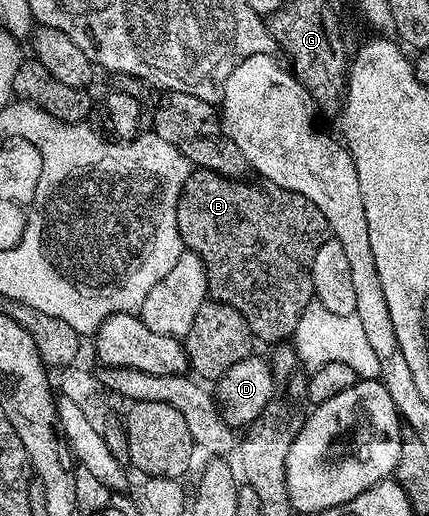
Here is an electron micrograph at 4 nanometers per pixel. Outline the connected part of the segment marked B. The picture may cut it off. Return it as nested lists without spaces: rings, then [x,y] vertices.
[[[202,169],[192,170],[190,177],[187,178],[185,185],[181,189],[179,200],[177,201],[177,229],[181,233],[181,241],[184,248],[188,251],[194,251],[195,256],[203,262],[203,268],[207,270],[208,296],[216,303],[224,303],[233,309],[237,309],[237,313],[241,313],[241,317],[245,317],[252,336],[256,340],[264,339],[265,342],[271,343],[270,345],[279,345],[294,336],[297,329],[297,321],[301,321],[301,313],[305,313],[305,309],[313,301],[315,293],[313,281],[311,280],[313,257],[317,257],[317,249],[321,249],[321,245],[329,238],[329,232],[323,214],[305,197],[301,197],[301,193],[293,193],[289,189],[281,189],[277,185],[266,181],[255,182],[259,183],[242,183],[239,177],[218,175],[212,171]]]

